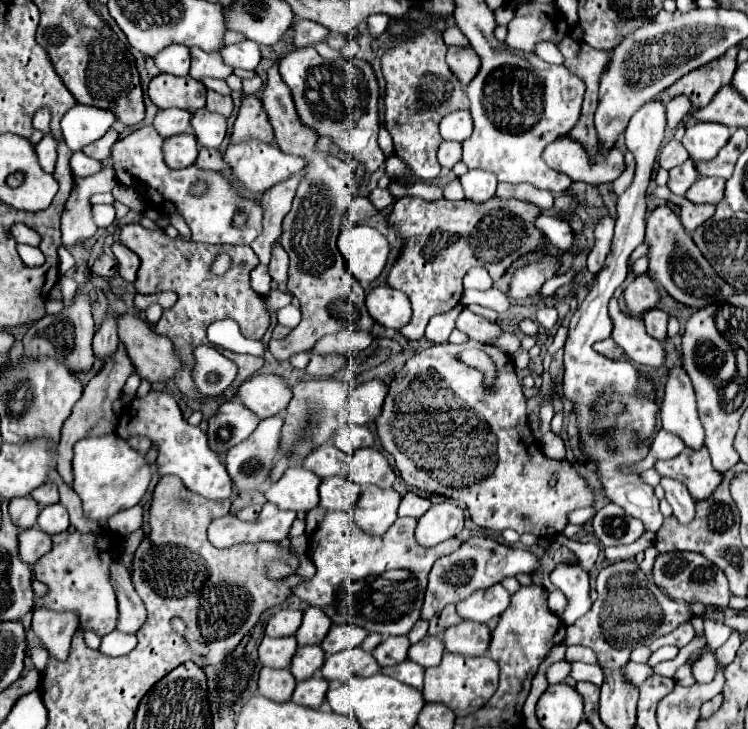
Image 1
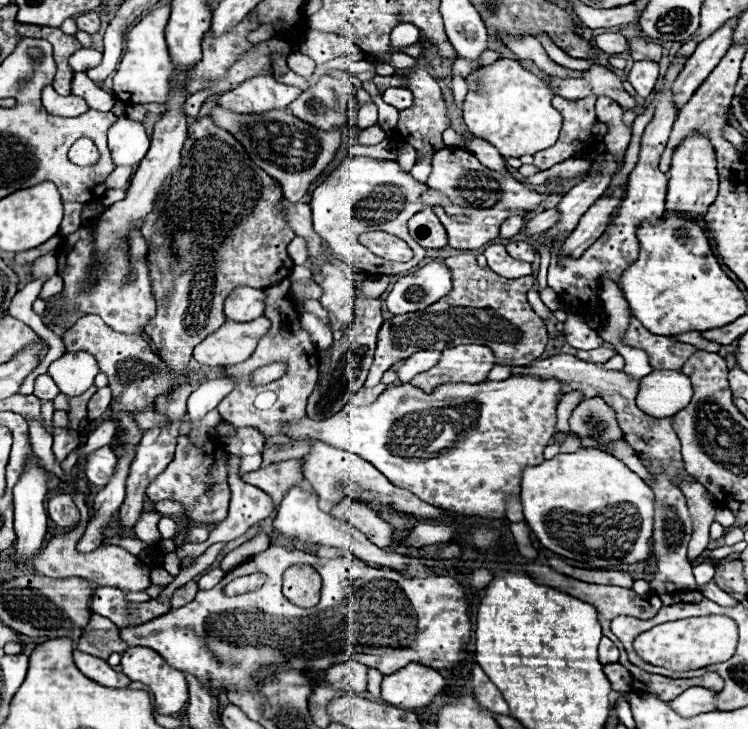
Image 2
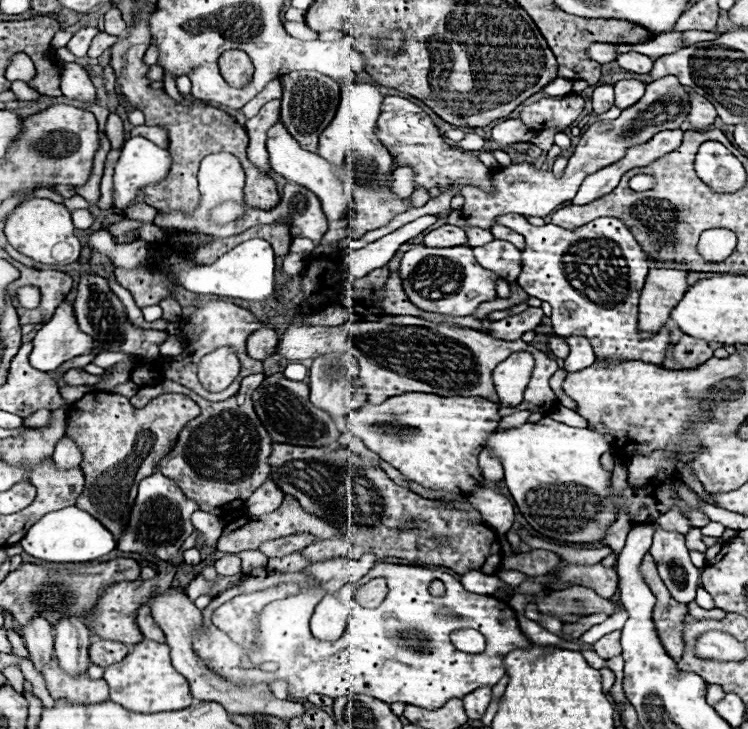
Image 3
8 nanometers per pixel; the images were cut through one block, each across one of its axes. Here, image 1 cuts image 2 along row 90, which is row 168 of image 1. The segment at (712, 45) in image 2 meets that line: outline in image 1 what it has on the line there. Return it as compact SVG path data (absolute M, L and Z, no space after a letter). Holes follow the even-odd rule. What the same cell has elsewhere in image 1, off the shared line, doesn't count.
M686 160L684 164L676 166L670 170L670 178L668 178L668 188L672 190L672 194L682 196L694 182L698 180L698 172L696 172L696 164L694 160Z

